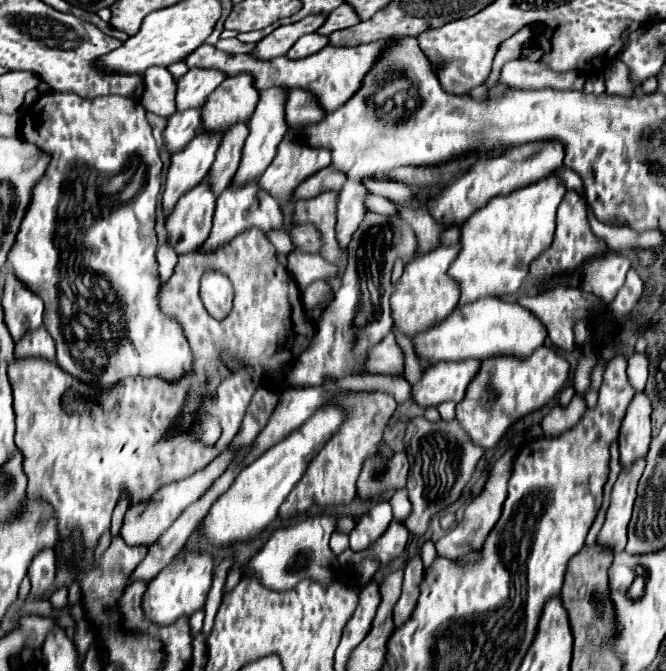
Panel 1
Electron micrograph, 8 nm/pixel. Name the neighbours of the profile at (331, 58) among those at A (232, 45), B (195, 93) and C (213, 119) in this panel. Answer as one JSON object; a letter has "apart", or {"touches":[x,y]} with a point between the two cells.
{"A":{"touches":[231,52]},"B":{"touches":[210,68]},"C":{"touches":[245,72]}}

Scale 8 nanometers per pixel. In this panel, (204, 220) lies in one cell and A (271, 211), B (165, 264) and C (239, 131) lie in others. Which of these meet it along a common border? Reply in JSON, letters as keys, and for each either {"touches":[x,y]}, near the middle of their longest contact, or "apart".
{"A":{"touches":[212,223]},"B":{"touches":[172,249]},"C":{"touches":[211,187]}}

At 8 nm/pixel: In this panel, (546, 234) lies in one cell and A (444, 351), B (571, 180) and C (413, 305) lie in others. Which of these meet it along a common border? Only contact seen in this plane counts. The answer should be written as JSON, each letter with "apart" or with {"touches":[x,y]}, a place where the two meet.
{"A":{"touches":[478,299]},"B":{"touches":[562,180]},"C":{"touches":[455,278]}}

